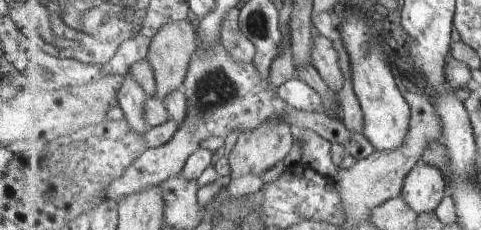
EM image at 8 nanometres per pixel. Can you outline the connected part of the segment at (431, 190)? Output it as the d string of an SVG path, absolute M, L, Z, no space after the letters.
M421 159L405 179L401 196L420 213L436 211L448 192L449 182L445 175Z

